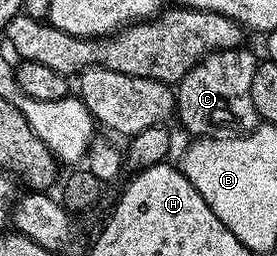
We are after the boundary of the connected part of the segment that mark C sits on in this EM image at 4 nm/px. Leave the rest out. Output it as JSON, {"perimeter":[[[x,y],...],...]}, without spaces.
{"perimeter":[[[247,46],[231,47],[221,51],[210,51],[200,63],[182,77],[174,91],[174,107],[180,111],[180,123],[192,137],[212,137],[217,133],[247,133],[257,126],[258,116],[254,109],[254,97],[250,97],[250,81],[254,81],[254,69],[258,56],[247,51]]]}

